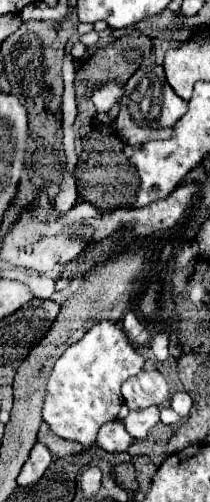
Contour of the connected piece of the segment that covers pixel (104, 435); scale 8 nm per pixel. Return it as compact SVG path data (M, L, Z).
M108 422L100 428L98 434L98 446L108 452L126 452L132 446L134 438L126 432L126 428L118 422Z

